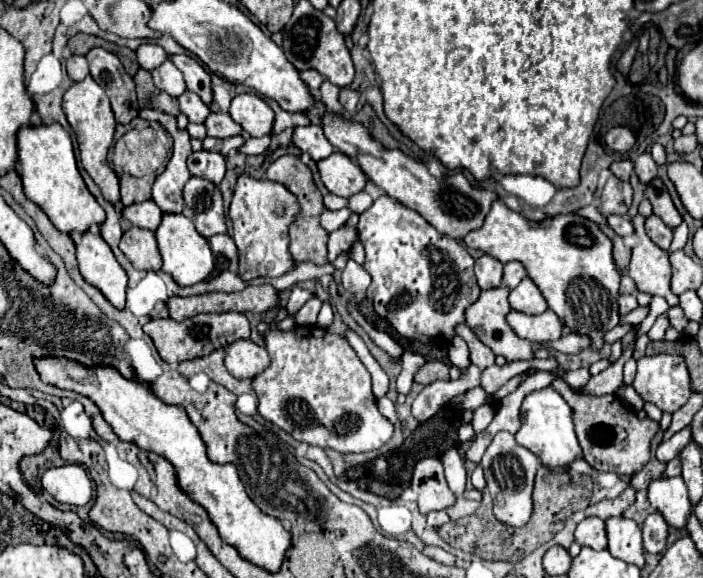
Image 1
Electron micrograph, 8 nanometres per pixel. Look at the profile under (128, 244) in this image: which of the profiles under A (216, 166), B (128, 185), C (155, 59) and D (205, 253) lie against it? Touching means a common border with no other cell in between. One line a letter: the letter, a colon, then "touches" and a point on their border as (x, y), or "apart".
A: apart
B: apart
C: apart
D: touches (158, 249)

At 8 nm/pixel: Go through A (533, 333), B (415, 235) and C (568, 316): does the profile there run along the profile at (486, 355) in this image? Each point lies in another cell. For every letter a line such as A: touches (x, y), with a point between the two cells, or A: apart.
A: apart
B: touches (456, 325)
C: apart

